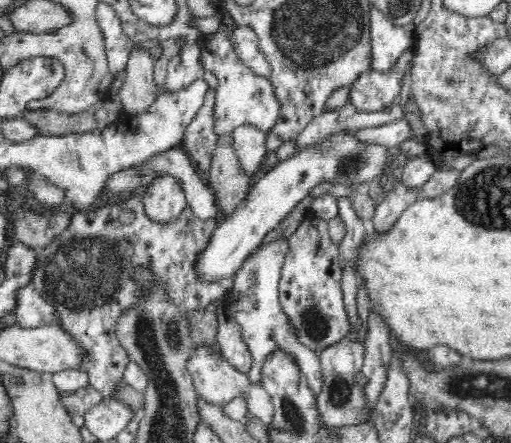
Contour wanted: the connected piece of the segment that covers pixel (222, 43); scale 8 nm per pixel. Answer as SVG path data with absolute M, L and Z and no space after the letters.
M221 24L218 31L203 42L199 53L199 65L203 72L215 76L219 86L213 104L213 133L218 139L229 139L241 124L251 124L255 129L269 135L279 121L280 108L272 83L255 74L237 55L232 44L233 31Z

